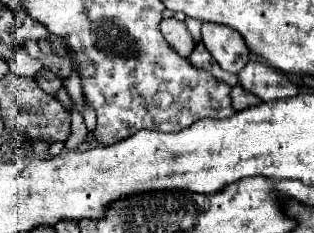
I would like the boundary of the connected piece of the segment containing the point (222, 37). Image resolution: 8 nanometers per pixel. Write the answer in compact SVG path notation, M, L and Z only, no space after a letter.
M202 23L202 43L224 71L238 73L250 61L250 51L240 33L234 33L234 29L226 29L224 25Z

